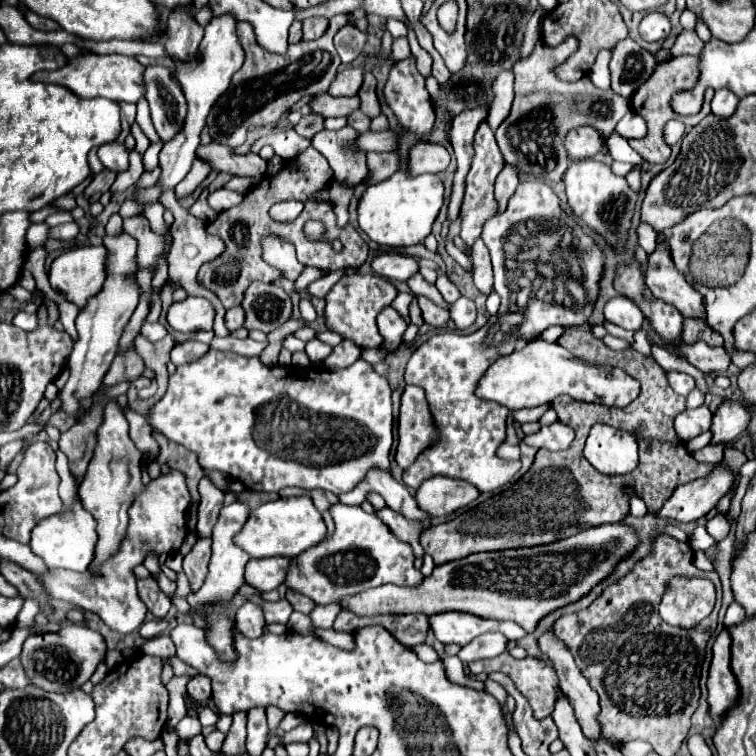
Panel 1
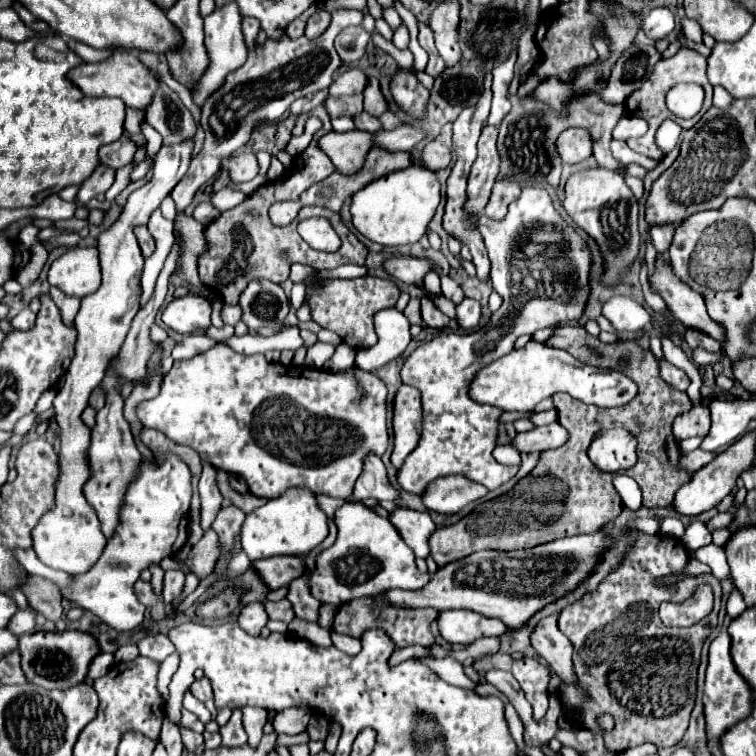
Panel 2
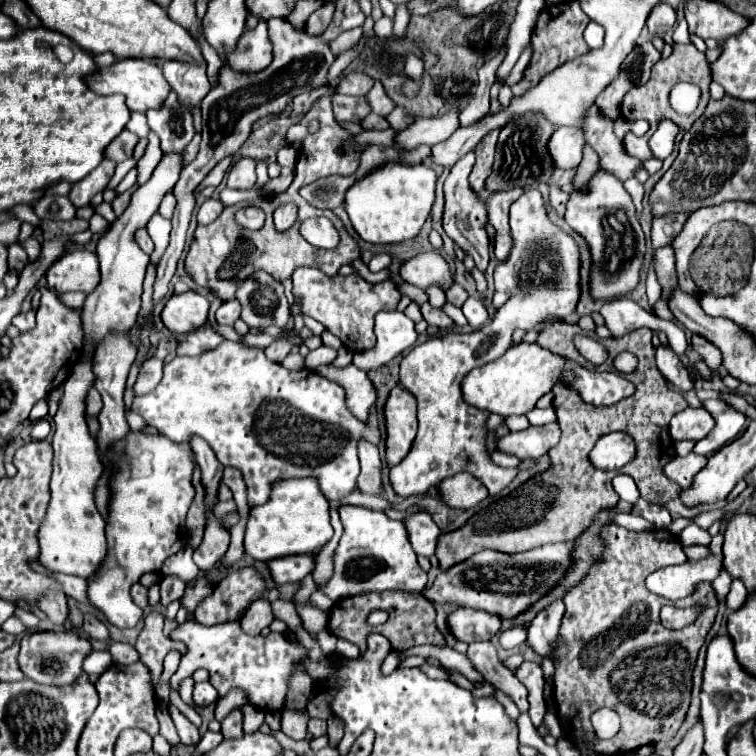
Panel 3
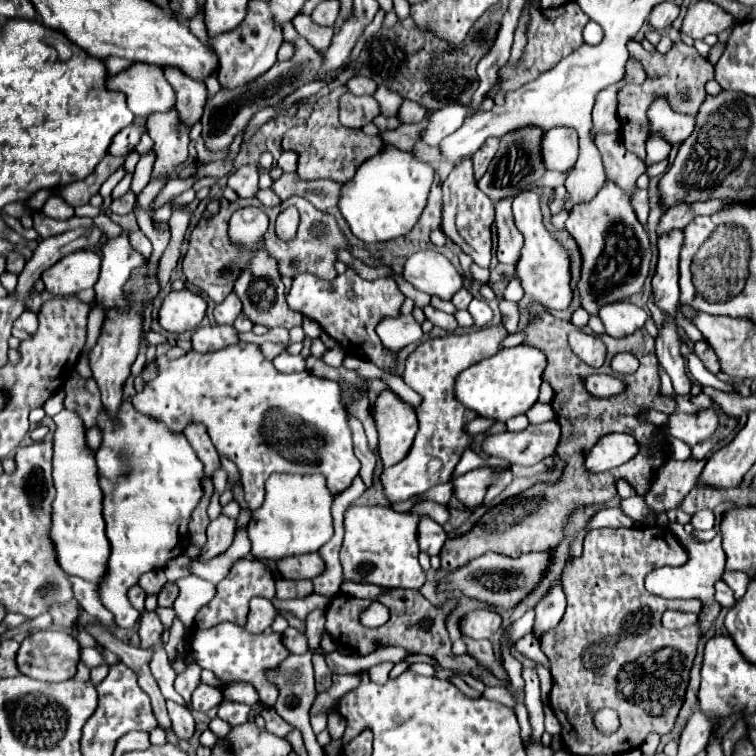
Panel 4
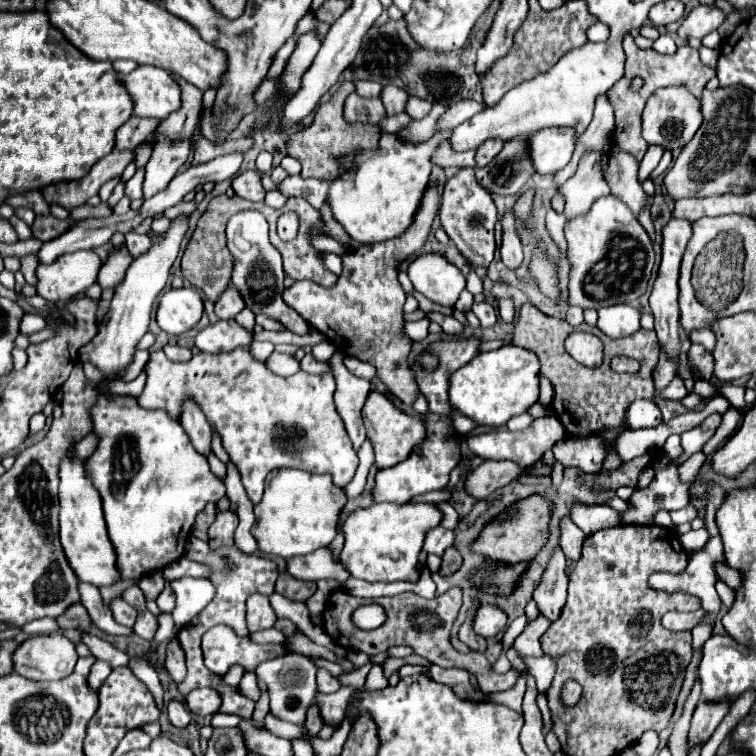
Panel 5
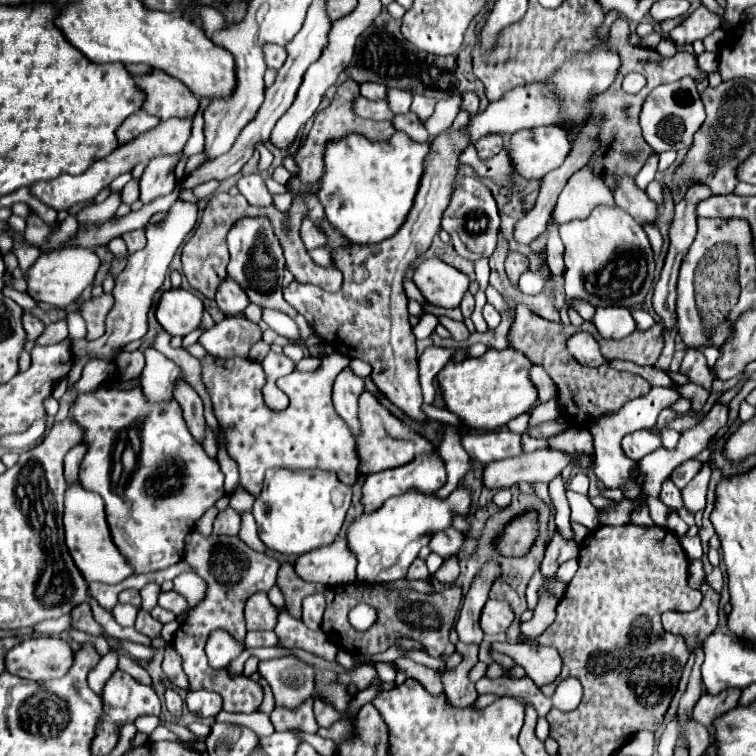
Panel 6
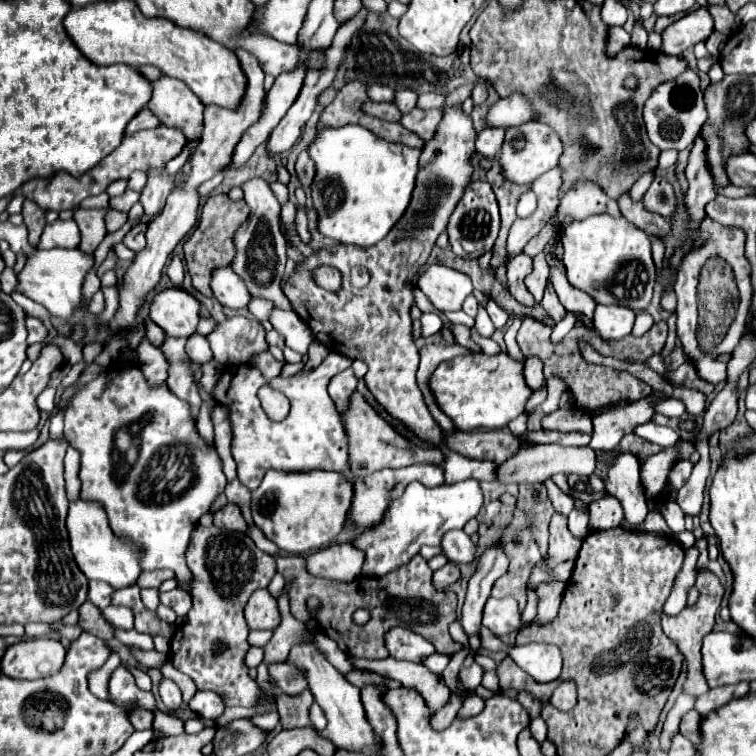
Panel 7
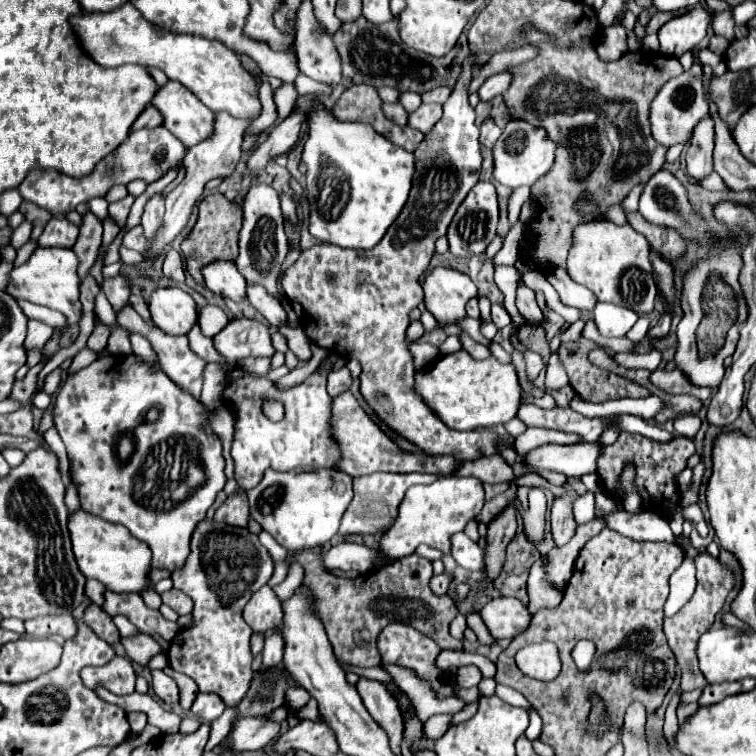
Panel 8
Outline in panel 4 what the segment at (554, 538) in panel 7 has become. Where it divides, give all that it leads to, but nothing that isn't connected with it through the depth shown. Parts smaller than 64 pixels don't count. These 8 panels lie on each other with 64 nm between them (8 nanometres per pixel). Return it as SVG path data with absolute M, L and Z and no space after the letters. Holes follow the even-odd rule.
M556 580L554 586L548 590L548 594L536 604L536 622L534 622L534 632L540 636L548 628L554 628L566 608L566 594L562 590L562 580Z

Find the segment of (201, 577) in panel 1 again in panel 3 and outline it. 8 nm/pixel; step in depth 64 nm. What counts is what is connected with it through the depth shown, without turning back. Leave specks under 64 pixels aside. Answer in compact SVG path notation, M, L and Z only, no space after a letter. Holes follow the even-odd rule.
M210 520L200 548L194 550L194 562L200 568L200 572L210 570L214 566L214 562L222 554L226 554L228 546L230 546L230 530L224 528L224 524L220 520Z

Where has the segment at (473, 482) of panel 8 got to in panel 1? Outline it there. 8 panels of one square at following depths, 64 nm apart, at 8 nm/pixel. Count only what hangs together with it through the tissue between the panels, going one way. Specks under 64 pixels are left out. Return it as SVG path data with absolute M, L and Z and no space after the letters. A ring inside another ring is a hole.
M342 502L330 508L336 524L336 532L330 540L322 540L316 548L308 548L292 560L292 568L286 576L286 586L298 590L316 602L330 604L340 602L346 596L360 594L382 584L418 586L424 582L424 574L414 568L414 554L408 544L396 540L390 528L376 516L366 514L360 506L346 506Z

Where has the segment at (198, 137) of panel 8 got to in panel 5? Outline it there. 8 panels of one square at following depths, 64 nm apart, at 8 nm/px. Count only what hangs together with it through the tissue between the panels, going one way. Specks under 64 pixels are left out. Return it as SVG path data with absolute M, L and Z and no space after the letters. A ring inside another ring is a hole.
M138 66L132 74L122 78L128 84L128 92L132 92L136 100L138 116L150 116L156 120L164 120L170 112L182 108L182 90L172 74L152 68Z

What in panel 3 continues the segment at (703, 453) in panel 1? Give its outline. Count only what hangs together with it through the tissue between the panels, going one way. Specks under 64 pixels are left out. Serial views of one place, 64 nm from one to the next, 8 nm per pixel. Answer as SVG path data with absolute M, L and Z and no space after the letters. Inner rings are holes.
M690 452L684 458L674 458L670 464L664 466L664 474L672 476L672 482L676 482L680 486L680 490L686 490L690 480L694 480L694 476L706 466L706 456L698 456L694 452Z

